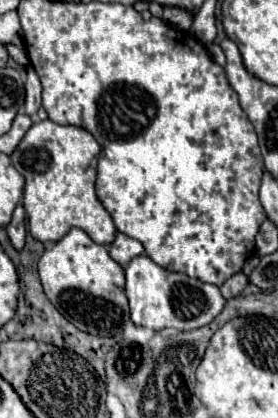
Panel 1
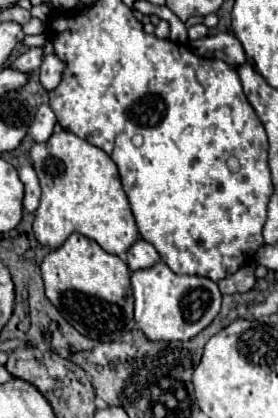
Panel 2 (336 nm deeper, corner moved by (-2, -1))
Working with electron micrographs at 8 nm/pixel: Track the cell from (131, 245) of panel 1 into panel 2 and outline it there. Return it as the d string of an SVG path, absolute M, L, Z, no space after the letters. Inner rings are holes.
M138 240L132 244L132 248L126 252L124 256L128 268L134 272L134 270L144 270L144 268L150 268L152 264L160 262L160 254L158 250L148 244L146 240Z

